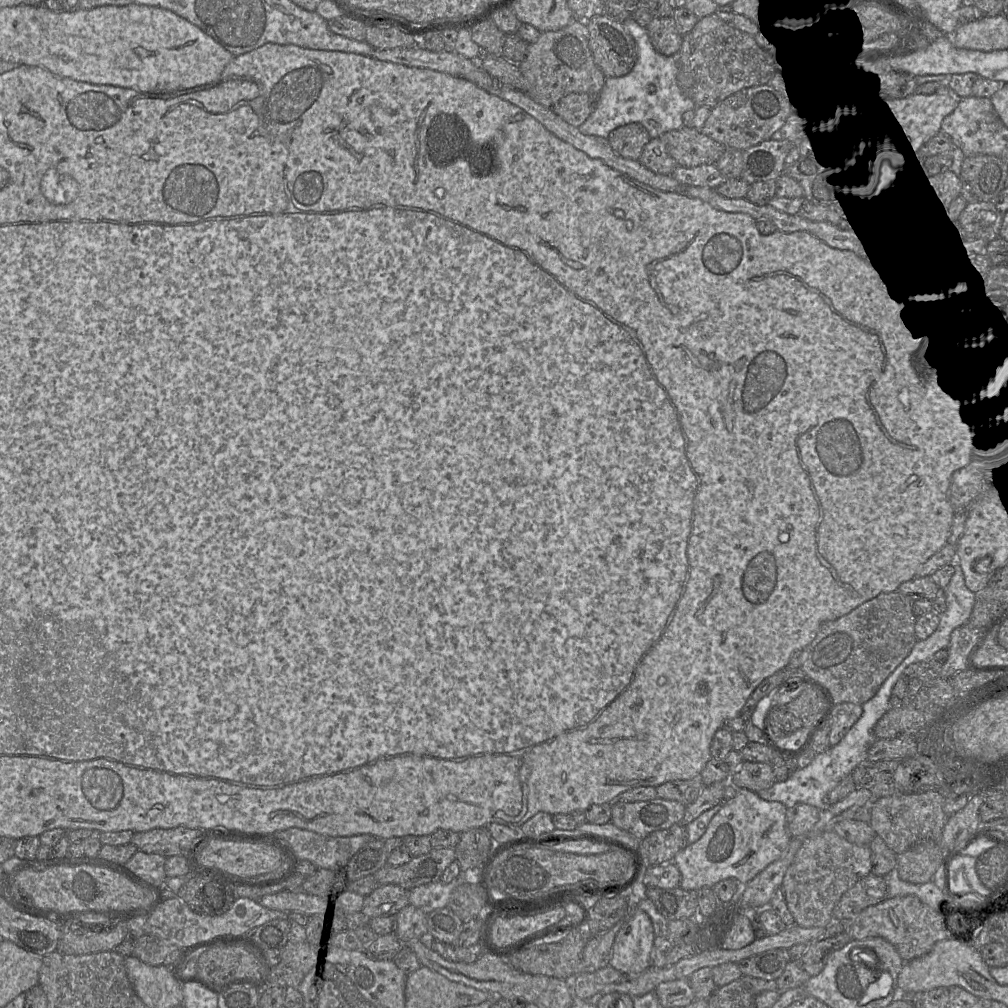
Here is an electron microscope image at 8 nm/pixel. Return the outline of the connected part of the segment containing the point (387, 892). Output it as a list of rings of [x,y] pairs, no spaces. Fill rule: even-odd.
[[[393,884],[378,886],[365,897],[361,912],[369,919],[396,915],[409,905],[408,897],[409,890],[400,886]]]

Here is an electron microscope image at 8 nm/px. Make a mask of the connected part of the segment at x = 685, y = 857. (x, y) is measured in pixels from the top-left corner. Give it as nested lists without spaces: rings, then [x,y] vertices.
[[[738,789],[735,797],[724,802],[714,815],[701,838],[692,844],[687,844],[674,856],[673,863],[681,874],[679,887],[698,891],[703,887],[714,887],[719,881],[728,878],[734,878],[741,884],[751,881],[770,863],[779,859],[788,848],[792,835],[787,828],[786,811],[787,807],[781,802],[764,800],[757,792]]]

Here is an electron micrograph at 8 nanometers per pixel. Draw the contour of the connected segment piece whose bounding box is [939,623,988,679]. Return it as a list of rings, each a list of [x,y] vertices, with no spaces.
[[[968,623],[955,628],[950,636],[948,659],[941,669],[940,677],[950,679],[970,667],[970,653],[984,638],[988,628],[975,628]]]

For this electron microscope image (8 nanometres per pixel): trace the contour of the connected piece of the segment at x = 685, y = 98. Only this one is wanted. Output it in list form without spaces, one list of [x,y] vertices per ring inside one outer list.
[[[632,18],[626,19],[622,25],[636,43],[636,63],[627,75],[606,78],[594,111],[578,129],[585,135],[608,138],[620,126],[639,123],[646,128],[652,139],[683,127],[683,113],[697,106],[677,83],[677,57],[658,53],[650,41],[647,29]]]

